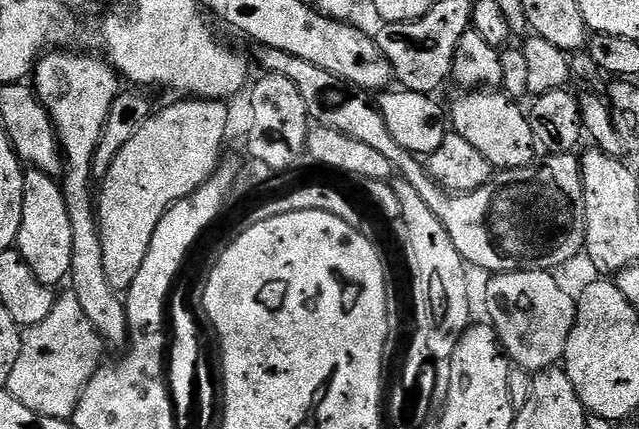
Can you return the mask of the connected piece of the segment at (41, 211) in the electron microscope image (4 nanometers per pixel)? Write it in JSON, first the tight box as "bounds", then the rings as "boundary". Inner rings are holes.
{"bounds":[16,168,71,287],"boundary":[[[26,168],[23,183],[23,219],[19,223],[16,250],[31,267],[35,279],[50,287],[64,282],[71,267],[71,218],[67,215],[65,190],[43,171]]]}

